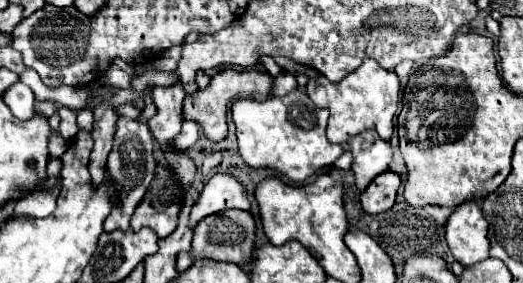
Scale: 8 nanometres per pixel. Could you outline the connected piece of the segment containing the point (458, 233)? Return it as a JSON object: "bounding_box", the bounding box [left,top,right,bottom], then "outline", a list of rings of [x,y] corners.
{"bounding_box":[445,201,489,265],"outline":[[[467,201],[453,209],[447,225],[445,239],[453,257],[463,265],[475,265],[489,257],[487,243],[487,221],[481,213],[481,207],[475,201]]]}

